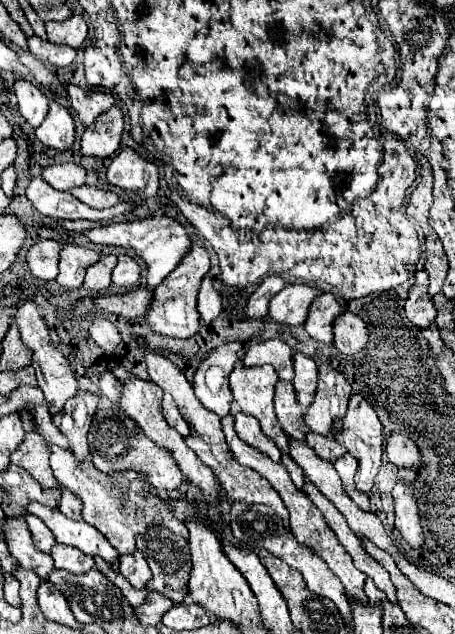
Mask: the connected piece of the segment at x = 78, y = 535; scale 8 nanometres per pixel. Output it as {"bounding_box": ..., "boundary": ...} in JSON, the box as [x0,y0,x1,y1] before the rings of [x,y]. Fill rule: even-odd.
{"bounding_box":[28,502,118,564],"boundary":[[[30,502],[28,514],[42,518],[44,524],[50,528],[50,532],[54,534],[56,542],[74,546],[90,556],[100,554],[110,564],[118,560],[118,552],[110,546],[110,542],[104,538],[104,534],[100,534],[94,526],[88,526],[88,522],[70,520],[60,510],[52,510],[50,506],[44,506],[40,502]]]}

